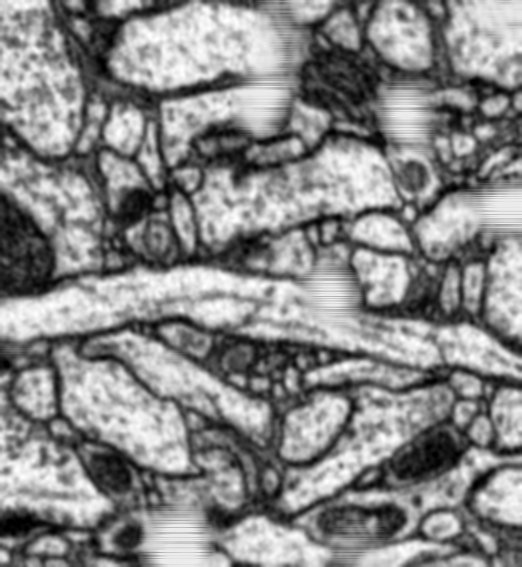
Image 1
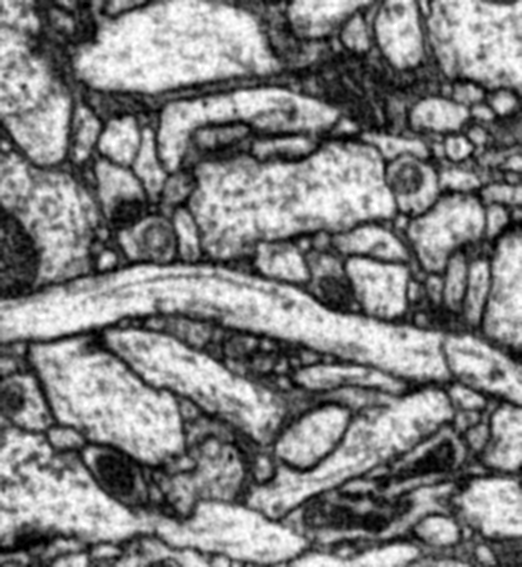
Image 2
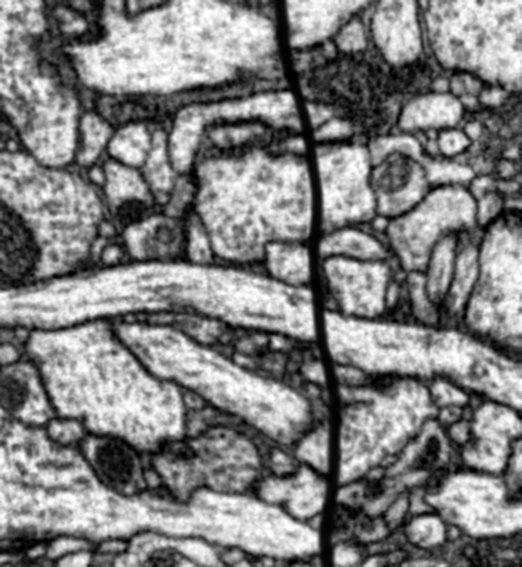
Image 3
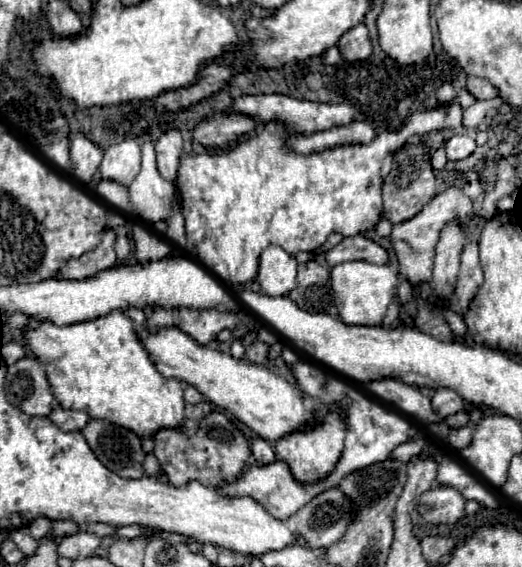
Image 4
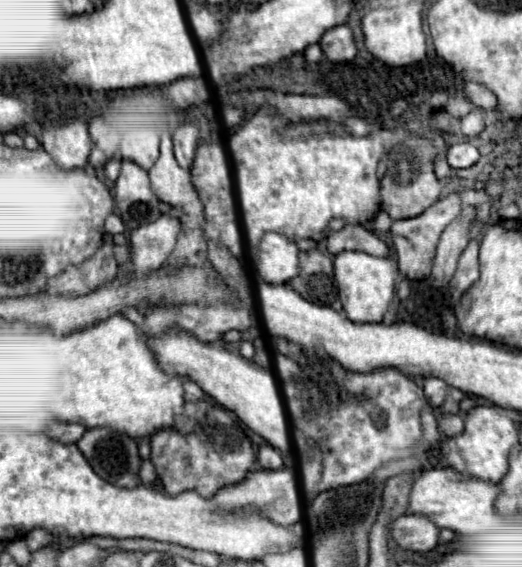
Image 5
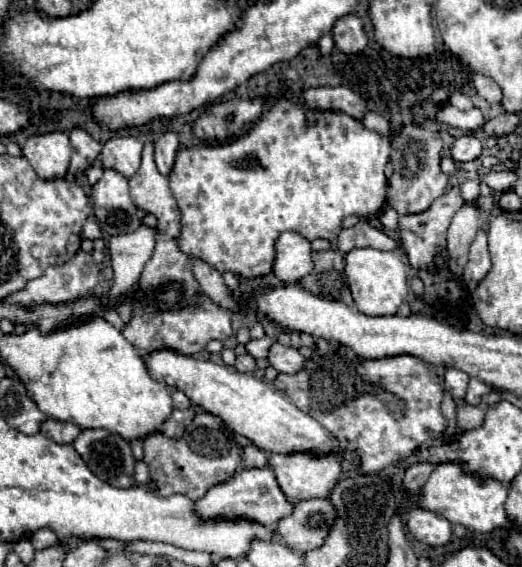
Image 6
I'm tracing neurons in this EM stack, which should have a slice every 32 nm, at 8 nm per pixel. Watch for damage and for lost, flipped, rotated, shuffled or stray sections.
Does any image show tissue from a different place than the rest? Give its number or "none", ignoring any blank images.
none

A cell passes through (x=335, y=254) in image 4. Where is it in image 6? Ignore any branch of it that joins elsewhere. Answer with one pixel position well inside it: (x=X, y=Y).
(x=363, y=236)

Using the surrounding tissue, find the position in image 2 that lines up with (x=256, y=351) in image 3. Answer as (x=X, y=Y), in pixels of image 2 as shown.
(x=245, y=354)

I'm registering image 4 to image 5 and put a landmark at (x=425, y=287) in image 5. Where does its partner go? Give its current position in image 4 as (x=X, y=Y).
(x=429, y=291)

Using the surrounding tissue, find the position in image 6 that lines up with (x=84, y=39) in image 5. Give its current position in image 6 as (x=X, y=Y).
(x=68, y=44)

